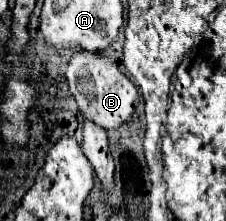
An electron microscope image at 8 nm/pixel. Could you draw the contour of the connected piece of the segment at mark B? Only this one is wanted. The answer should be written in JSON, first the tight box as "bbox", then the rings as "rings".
{"bbox":[66,50,138,130],"rings":[[[76,50],[66,66],[66,82],[70,86],[72,96],[78,102],[78,108],[84,118],[102,124],[104,130],[114,130],[124,124],[136,110],[138,104],[138,90],[136,86],[120,72],[118,62],[114,62],[104,52],[88,52]]]}

